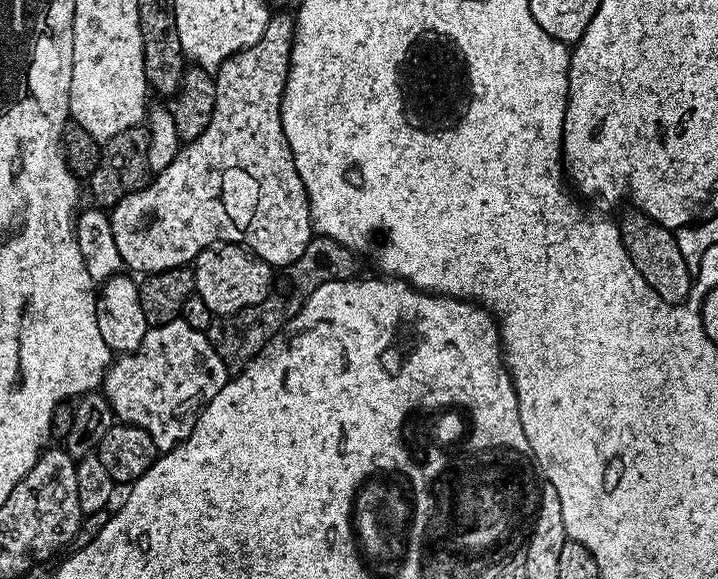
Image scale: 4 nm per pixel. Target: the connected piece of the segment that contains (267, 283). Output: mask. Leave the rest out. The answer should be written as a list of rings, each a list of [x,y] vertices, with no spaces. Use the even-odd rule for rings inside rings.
[[[218,244],[202,249],[195,258],[194,271],[195,295],[200,296],[216,316],[229,316],[246,306],[254,306],[269,299],[271,293],[268,291],[272,288],[273,265],[242,244]]]

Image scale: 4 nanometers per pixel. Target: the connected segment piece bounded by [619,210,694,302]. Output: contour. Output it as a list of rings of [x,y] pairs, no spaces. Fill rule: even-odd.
[[[632,210],[625,220],[619,221],[620,235],[624,237],[624,245],[642,278],[658,295],[669,302],[684,302],[688,291],[692,288],[693,269],[689,268],[682,250],[678,250],[675,231],[651,220],[639,210]]]

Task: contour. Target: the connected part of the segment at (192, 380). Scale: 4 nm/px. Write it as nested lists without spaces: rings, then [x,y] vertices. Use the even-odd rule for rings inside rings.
[[[178,319],[169,324],[149,327],[135,352],[117,355],[103,373],[102,395],[108,400],[112,415],[119,423],[146,430],[157,449],[167,450],[191,435],[201,408],[212,401],[214,394],[218,394],[218,390],[222,390],[222,386],[227,384],[229,379],[229,365],[224,364],[222,358],[218,358],[207,335],[186,326],[184,320]]]

